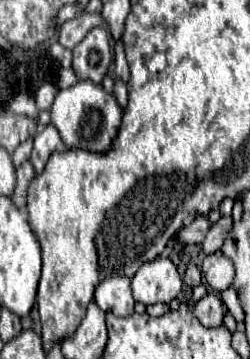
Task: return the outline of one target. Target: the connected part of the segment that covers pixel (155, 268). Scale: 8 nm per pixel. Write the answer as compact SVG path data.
M156 257L152 263L144 263L132 277L134 299L144 305L170 303L180 295L182 279L170 259Z

